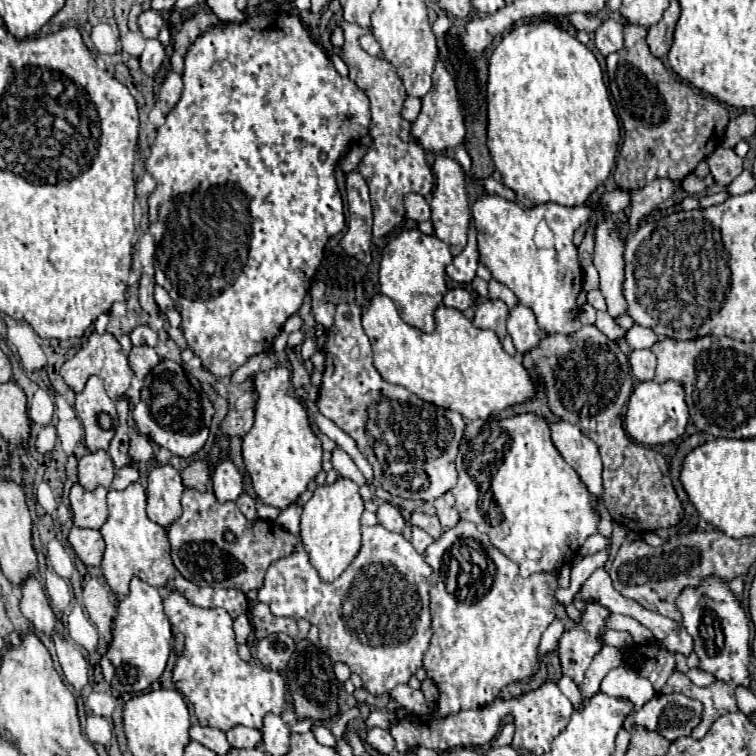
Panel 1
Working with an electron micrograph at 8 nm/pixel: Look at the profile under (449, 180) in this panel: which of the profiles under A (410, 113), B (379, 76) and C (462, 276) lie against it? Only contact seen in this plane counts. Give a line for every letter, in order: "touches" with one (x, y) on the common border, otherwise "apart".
A: apart
B: touches (434, 179)
C: touches (465, 244)

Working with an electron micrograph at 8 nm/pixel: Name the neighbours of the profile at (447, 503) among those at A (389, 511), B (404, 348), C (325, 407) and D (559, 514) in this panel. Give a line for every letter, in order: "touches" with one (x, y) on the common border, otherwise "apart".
A: apart
B: apart
C: touches (441, 495)
D: touches (454, 504)

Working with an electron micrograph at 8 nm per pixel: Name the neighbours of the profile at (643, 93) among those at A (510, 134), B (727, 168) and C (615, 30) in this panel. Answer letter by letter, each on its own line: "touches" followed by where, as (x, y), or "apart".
A: touches (613, 104)
B: touches (712, 151)
C: touches (622, 43)

